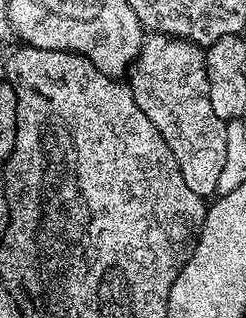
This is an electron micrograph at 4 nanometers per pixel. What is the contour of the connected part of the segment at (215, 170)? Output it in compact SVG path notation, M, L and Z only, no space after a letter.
M168 35L152 36L142 44L140 53L130 65L127 84L135 103L171 148L187 187L200 197L214 196L227 159L227 123L219 119L211 108L204 48Z

